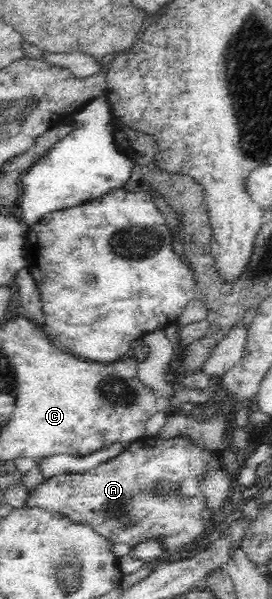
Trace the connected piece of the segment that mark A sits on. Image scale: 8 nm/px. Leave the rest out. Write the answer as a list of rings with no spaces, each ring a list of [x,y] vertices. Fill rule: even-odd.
[[[155,437],[140,438],[126,447],[120,455],[84,473],[64,473],[45,478],[29,491],[25,504],[49,507],[64,513],[66,517],[72,517],[76,522],[86,522],[113,543],[128,543],[133,547],[157,539],[161,541],[166,553],[181,551],[181,548],[193,542],[207,527],[208,522],[200,516],[204,509],[200,479],[204,471],[204,461],[208,461],[210,455],[211,451],[190,446],[186,438],[166,441]]]

